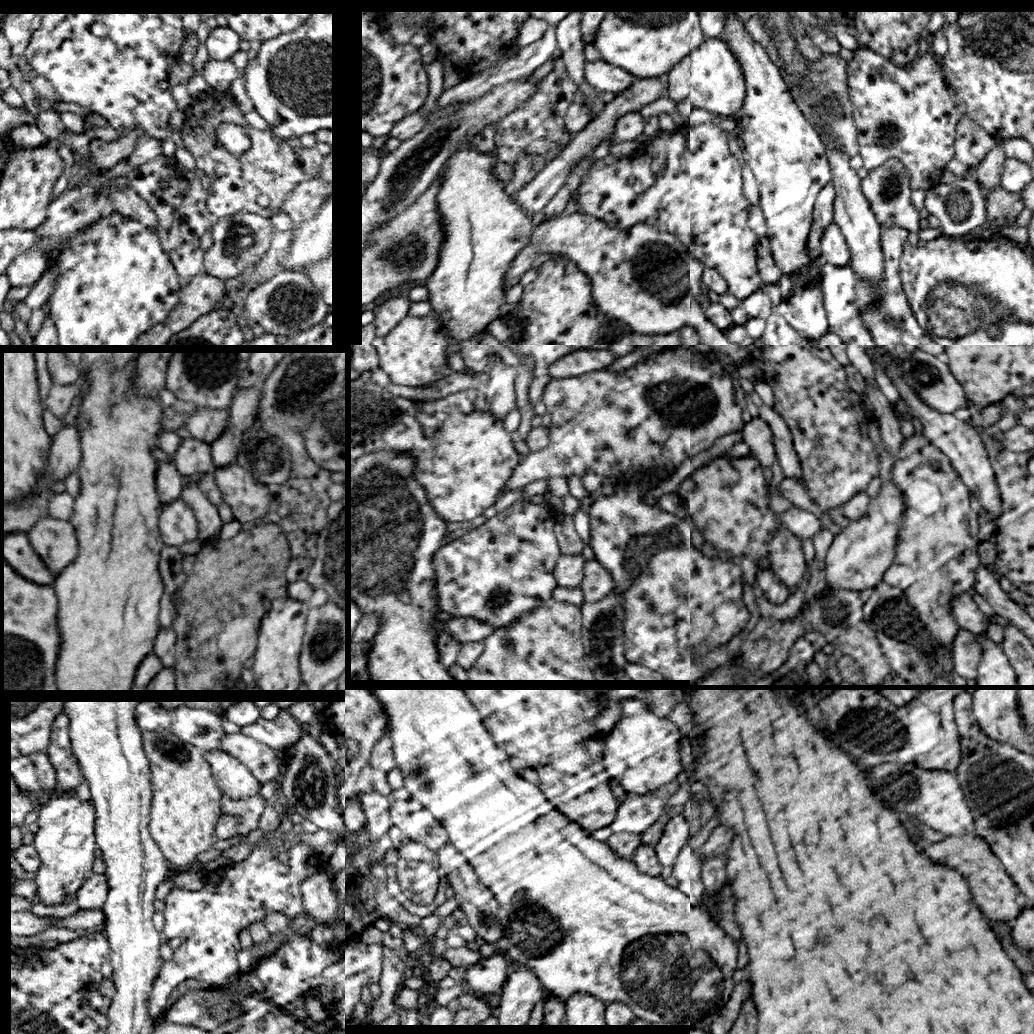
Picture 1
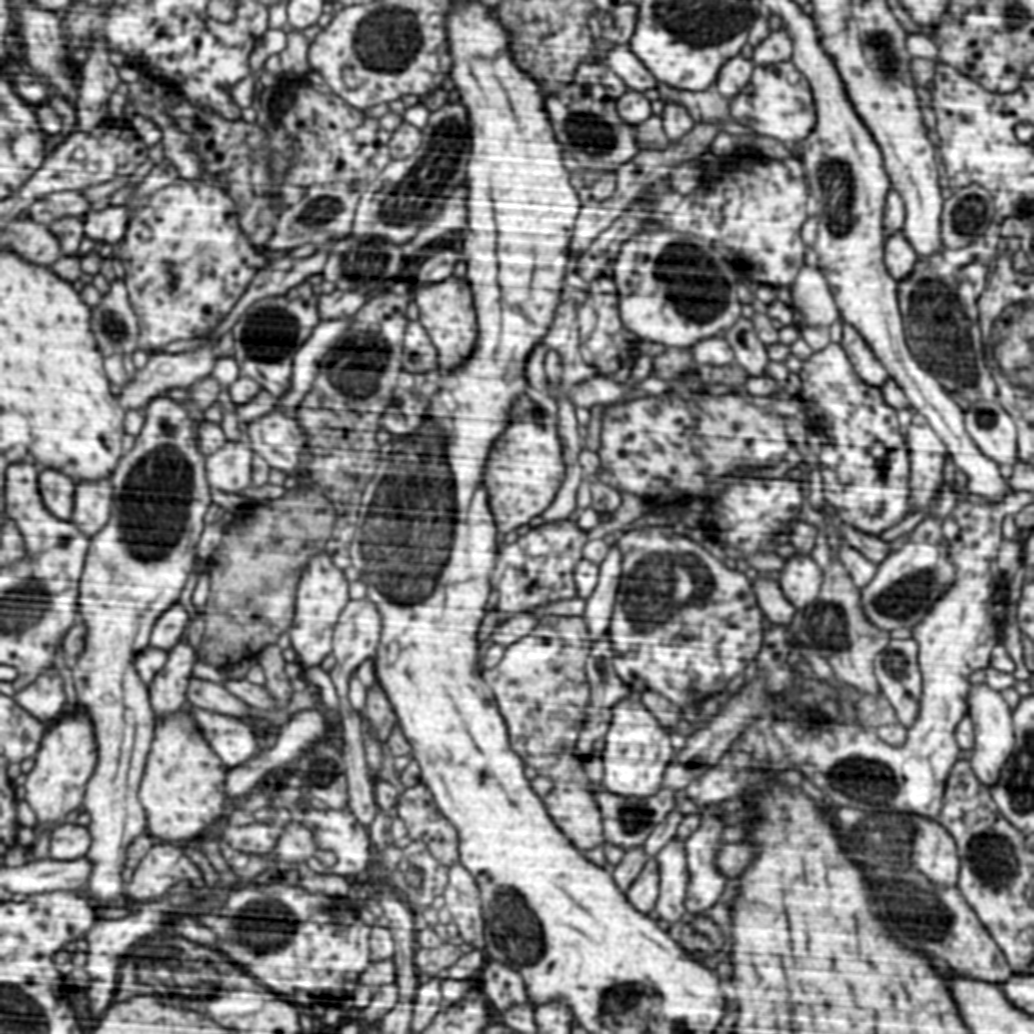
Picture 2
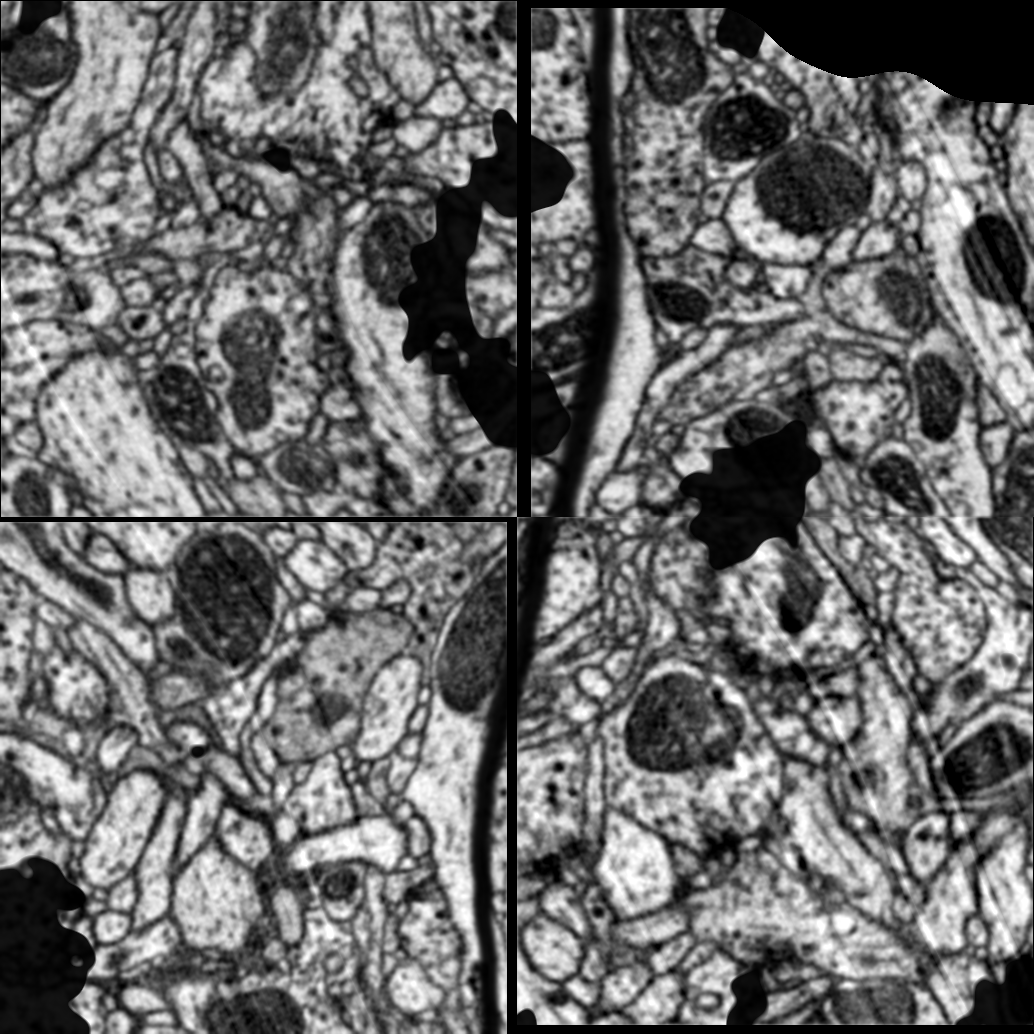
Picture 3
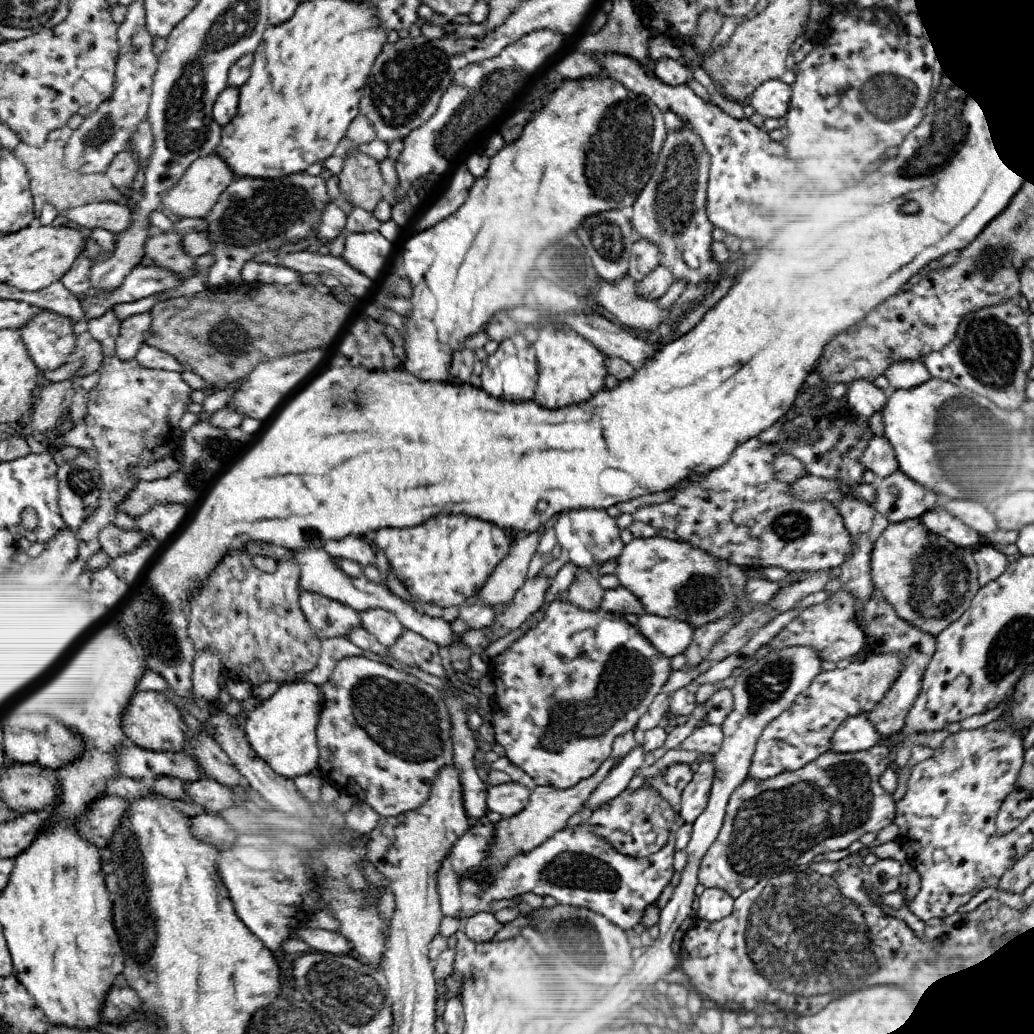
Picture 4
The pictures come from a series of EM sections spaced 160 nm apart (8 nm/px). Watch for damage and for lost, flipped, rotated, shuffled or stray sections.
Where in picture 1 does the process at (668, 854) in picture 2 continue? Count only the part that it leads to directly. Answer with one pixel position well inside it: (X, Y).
(687, 869)

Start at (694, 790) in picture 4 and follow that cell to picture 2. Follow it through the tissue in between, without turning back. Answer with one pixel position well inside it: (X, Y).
(868, 369)

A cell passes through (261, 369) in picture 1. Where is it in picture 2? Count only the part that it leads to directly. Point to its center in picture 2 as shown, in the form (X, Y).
(341, 304)

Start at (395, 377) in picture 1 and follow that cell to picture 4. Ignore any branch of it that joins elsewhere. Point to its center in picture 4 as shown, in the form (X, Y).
(567, 367)

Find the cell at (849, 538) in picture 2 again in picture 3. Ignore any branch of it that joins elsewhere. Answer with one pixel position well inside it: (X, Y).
(900, 665)

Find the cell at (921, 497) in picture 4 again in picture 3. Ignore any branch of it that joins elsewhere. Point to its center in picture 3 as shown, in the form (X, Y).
(785, 281)

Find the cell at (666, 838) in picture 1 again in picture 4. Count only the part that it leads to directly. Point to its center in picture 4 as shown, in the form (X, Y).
(96, 824)

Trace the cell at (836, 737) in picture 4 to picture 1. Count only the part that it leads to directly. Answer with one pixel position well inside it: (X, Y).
(833, 250)

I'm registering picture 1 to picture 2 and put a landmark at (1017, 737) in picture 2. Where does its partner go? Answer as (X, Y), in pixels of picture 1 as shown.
(1012, 667)

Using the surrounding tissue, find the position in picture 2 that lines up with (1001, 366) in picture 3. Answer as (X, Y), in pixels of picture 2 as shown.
(894, 154)

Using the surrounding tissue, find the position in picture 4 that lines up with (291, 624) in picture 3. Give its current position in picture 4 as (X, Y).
(286, 266)

